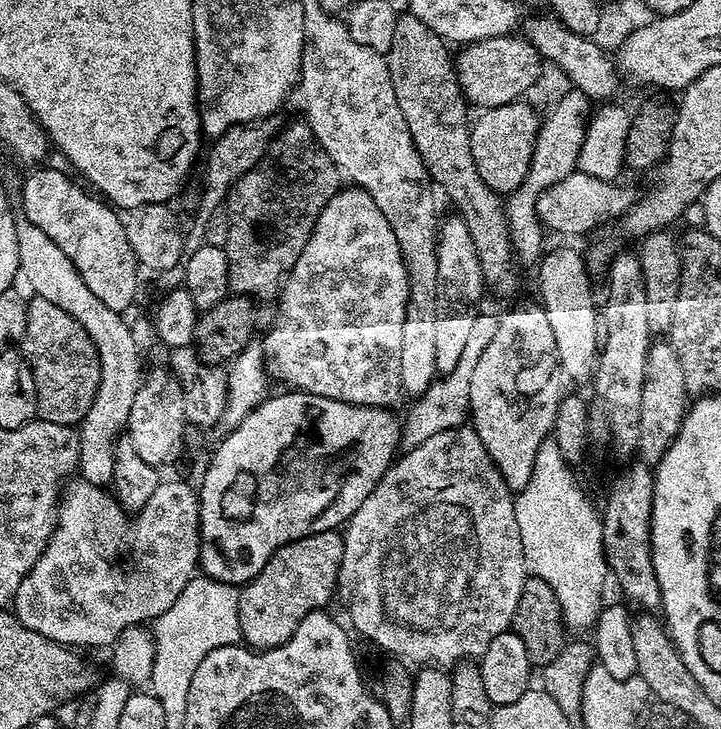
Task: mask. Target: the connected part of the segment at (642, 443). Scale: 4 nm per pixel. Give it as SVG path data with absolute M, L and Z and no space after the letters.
M656 342L648 349L646 378L642 382L642 411L638 414L638 456L643 463L655 466L672 445L690 407L690 393L682 378L682 362L669 342Z

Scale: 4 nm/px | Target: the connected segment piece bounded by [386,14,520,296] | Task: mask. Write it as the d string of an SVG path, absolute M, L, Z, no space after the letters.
M400 14L396 17L394 26L394 42L390 42L388 51L388 69L390 82L394 86L394 98L398 98L398 106L402 106L402 114L410 126L410 138L414 138L414 146L426 166L428 175L456 203L455 211L464 217L470 230L470 238L474 238L476 253L482 266L485 285L496 296L512 296L520 288L520 276L516 273L518 264L510 258L510 241L508 238L508 219L504 214L505 201L501 193L495 192L482 180L474 158L471 154L471 127L468 118L469 105L460 91L460 80L456 77L456 66L449 45L426 22L417 16Z

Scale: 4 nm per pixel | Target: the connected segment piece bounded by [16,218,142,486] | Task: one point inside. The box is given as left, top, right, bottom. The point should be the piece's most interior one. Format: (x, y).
(44, 267)

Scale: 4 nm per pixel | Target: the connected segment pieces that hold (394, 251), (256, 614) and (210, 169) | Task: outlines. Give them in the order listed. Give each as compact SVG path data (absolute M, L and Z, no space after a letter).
M341 187L340 191L330 198L330 202L326 202L322 214L318 214L318 222L302 254L298 254L294 266L286 273L276 302L276 321L273 322L272 329L265 334L264 340L262 339L264 367L273 381L281 380L289 389L318 394L322 398L334 398L338 402L350 402L371 408L391 409L396 406L392 404L398 403L400 396L402 397L400 359L402 358L402 322L406 318L408 305L408 267L404 264L398 238L394 238L394 230L390 230L390 222L386 222L386 218L382 216L382 210L378 210L374 198L370 198L365 188Z
M339 531L319 532L306 538L298 538L286 546L282 546L262 566L262 570L253 580L239 589L238 622L243 643L257 650L273 648L286 642L298 630L298 622L306 618L306 614L327 609L328 599L333 599L336 592L336 579L344 553L344 538Z
M268 117L265 120L257 121L255 124L235 124L230 130L217 137L209 150L204 168L204 188L198 200L196 214L189 226L183 233L182 253L185 257L194 254L195 250L204 244L206 225L214 210L223 207L227 201L228 191L236 183L237 178L249 172L268 151L273 137L279 131L280 124L275 117Z

